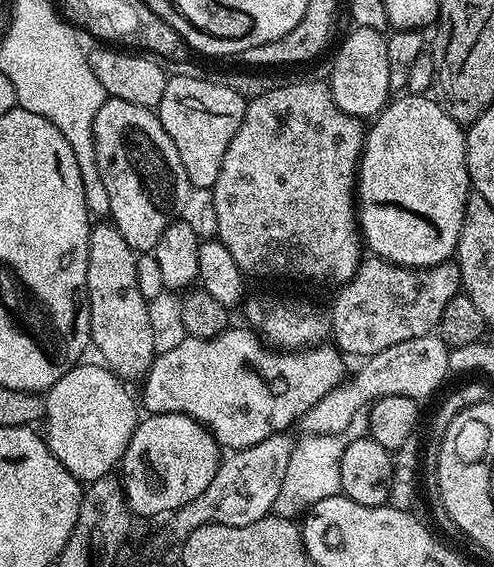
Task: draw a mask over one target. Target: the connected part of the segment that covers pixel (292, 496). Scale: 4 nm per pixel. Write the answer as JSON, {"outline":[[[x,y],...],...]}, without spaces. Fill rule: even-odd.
{"outline":[[[310,433],[300,439],[302,441],[298,440],[294,444],[289,456],[287,471],[283,475],[283,487],[275,506],[280,516],[290,519],[304,514],[309,506],[319,503],[319,499],[336,497],[341,493],[339,463],[343,459],[346,438],[336,433]]]}

